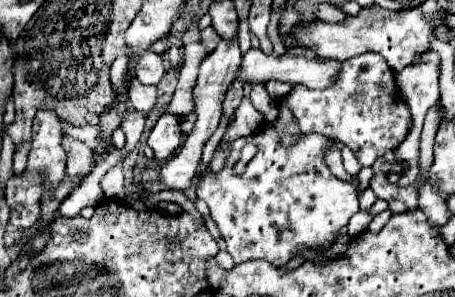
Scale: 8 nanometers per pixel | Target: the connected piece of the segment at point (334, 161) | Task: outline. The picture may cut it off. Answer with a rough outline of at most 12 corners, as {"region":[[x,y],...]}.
{"region":[[333,145],[329,155],[325,155],[327,165],[333,173],[343,179],[351,181],[353,177],[343,169],[341,153]]}

